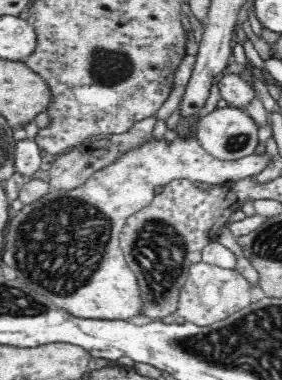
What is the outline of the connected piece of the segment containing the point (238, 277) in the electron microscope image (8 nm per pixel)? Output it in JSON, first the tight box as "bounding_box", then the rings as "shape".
{"bounding_box":[175,260,252,327],"shape":[[[202,260],[189,267],[187,280],[180,290],[175,315],[183,316],[185,322],[206,327],[215,321],[227,318],[251,303],[251,288],[252,284],[234,269],[224,269]]]}

